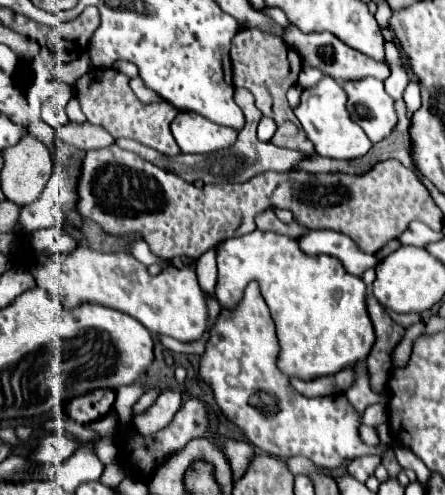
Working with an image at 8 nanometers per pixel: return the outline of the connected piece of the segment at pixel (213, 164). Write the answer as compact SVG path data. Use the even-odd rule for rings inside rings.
M237 88L235 90L235 104L245 114L245 128L239 132L237 142L231 148L227 148L227 150L217 150L217 152L211 152L211 154L177 154L177 156L165 156L165 154L149 148L149 146L137 144L135 140L119 140L119 146L123 150L129 150L129 152L139 154L141 158L153 162L155 166L159 166L163 170L169 170L171 174L177 174L179 178L183 178L185 182L189 182L189 184L193 184L197 188L201 188L205 184L237 184L237 182L247 182L255 174L267 172L267 170L273 170L273 172L289 172L299 160L305 158L299 152L285 150L285 148L277 148L275 144L269 142L273 138L277 126L275 126L275 122L271 118L261 118L261 112L255 106L253 94L249 94L245 88Z

